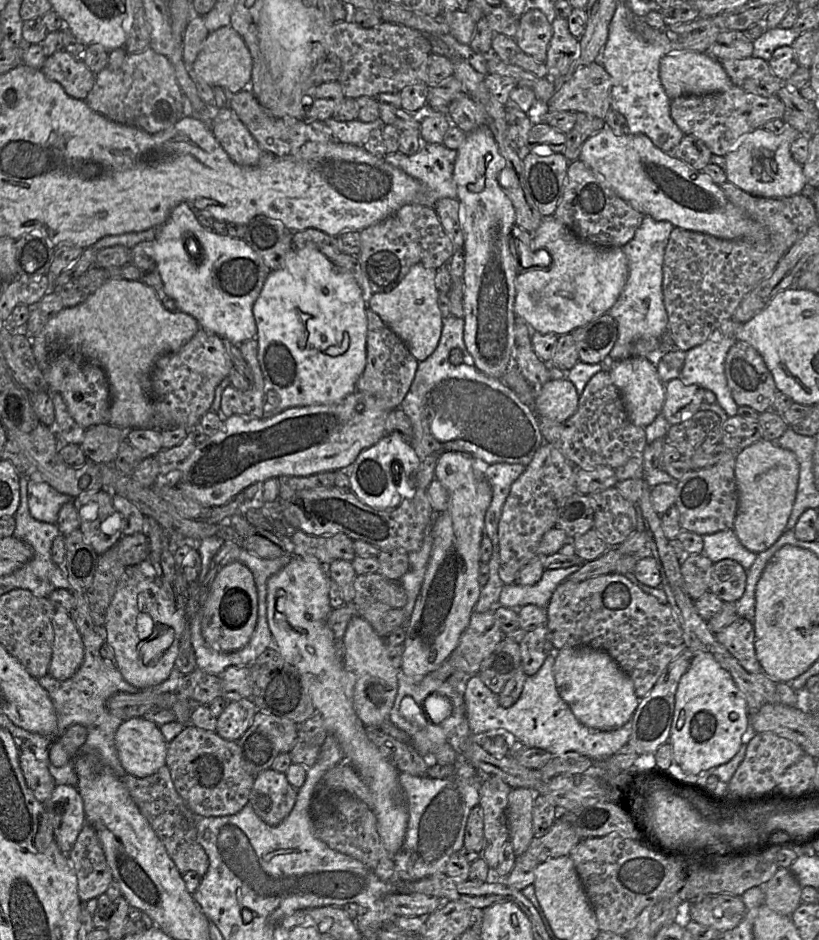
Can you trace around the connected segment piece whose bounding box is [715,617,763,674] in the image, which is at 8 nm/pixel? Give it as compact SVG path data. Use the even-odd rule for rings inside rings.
M738 617L729 626L715 633L715 638L747 672L763 672L755 654L755 633L751 621Z

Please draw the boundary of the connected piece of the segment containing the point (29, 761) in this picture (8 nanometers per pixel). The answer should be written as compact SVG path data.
M19 751L19 765L25 781L35 798L45 803L51 796L56 784L47 765L36 759L31 751Z

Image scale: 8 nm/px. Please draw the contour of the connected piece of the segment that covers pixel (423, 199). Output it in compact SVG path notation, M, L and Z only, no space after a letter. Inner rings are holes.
M423 143L420 150L413 155L407 156L397 151L386 154L384 160L418 180L421 184L419 204L434 207L434 203L440 198L457 198L457 185L453 178L456 157L457 150L449 149L442 143Z

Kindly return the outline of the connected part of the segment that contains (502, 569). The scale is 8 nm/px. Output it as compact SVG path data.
M544 442L536 451L532 461L513 482L507 496L498 524L499 576L504 584L513 584L516 573L537 557L537 547L543 535L556 524L559 507L571 495L577 493L575 487L575 467L552 445Z

